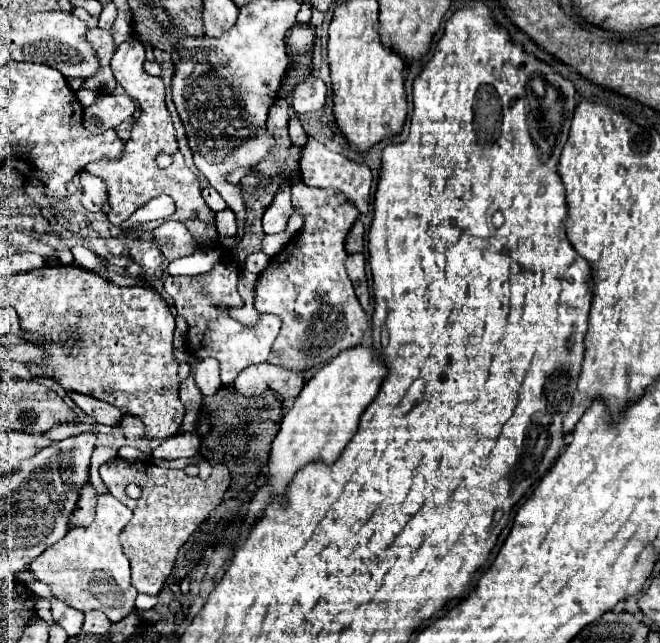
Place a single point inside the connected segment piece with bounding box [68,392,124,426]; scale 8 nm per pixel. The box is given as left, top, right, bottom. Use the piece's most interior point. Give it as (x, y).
(104, 413)

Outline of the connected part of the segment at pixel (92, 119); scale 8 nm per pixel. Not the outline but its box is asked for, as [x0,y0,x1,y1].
[84,94,136,134]

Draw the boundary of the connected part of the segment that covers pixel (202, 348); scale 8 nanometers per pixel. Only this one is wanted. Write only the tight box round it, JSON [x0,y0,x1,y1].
[164,256,280,386]

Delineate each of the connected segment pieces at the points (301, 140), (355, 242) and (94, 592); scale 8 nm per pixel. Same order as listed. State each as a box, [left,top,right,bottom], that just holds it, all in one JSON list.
[[288,106,307,147],[346,220,364,254],[30,492,138,622]]

